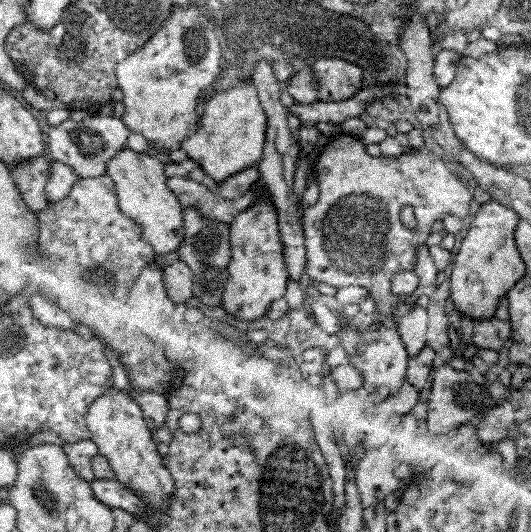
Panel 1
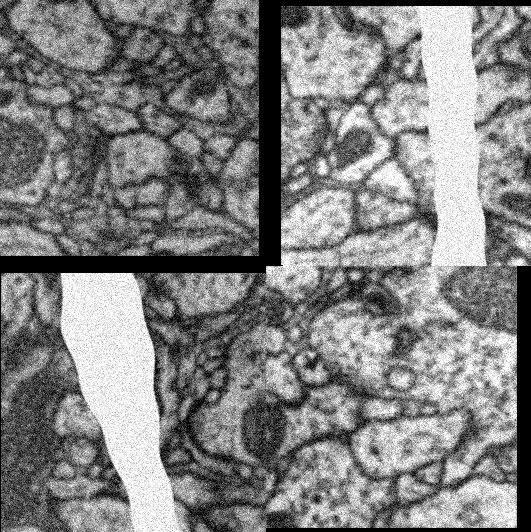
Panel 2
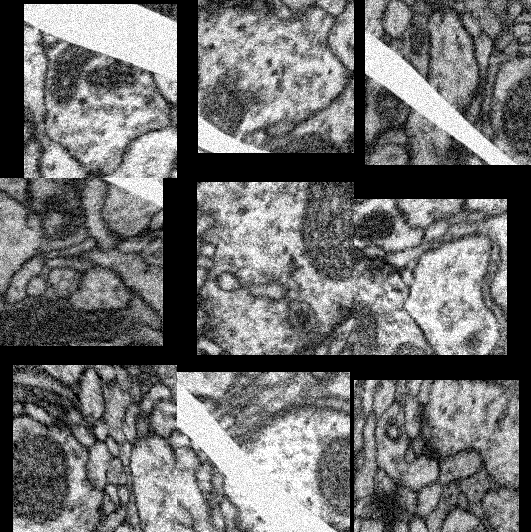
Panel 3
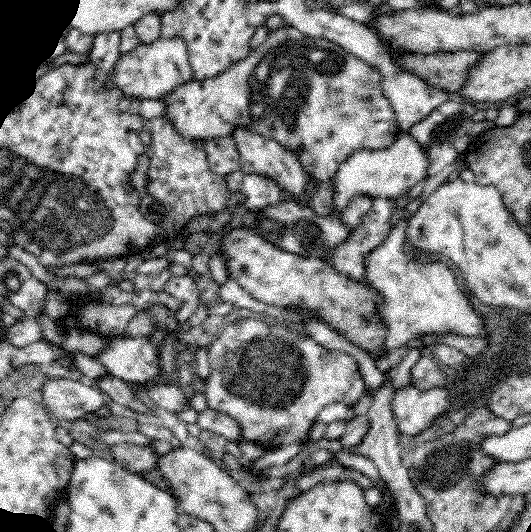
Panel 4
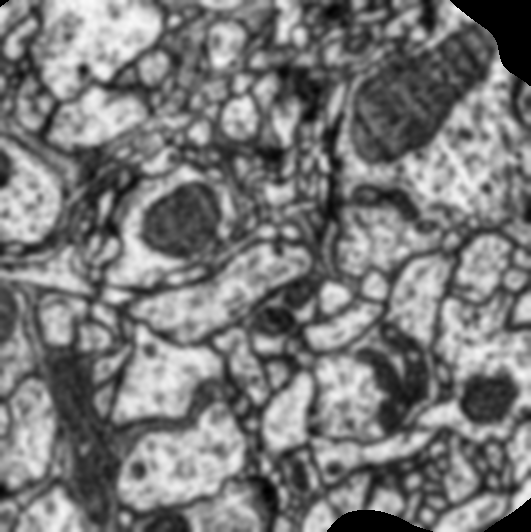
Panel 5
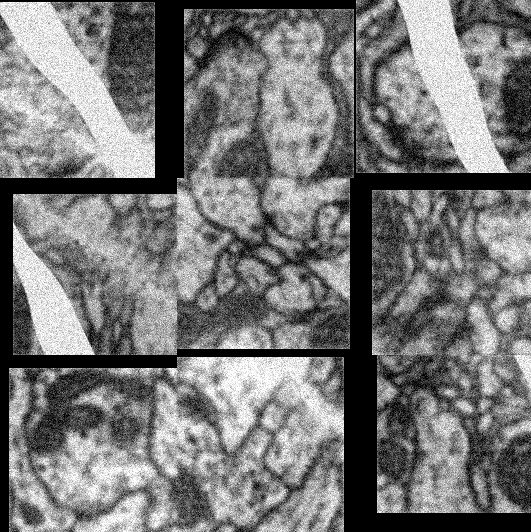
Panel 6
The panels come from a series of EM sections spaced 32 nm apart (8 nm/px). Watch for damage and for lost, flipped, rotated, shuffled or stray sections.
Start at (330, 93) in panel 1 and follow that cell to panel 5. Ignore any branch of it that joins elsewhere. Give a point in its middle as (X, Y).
(58, 313)

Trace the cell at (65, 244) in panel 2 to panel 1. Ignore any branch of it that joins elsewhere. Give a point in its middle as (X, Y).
(277, 310)

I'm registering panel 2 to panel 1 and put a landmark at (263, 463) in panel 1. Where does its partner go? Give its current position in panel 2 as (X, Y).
(469, 317)

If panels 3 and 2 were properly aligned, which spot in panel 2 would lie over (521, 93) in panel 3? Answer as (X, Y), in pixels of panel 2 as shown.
(13, 174)

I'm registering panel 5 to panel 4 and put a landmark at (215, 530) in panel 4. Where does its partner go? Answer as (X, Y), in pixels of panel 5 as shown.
(65, 102)

